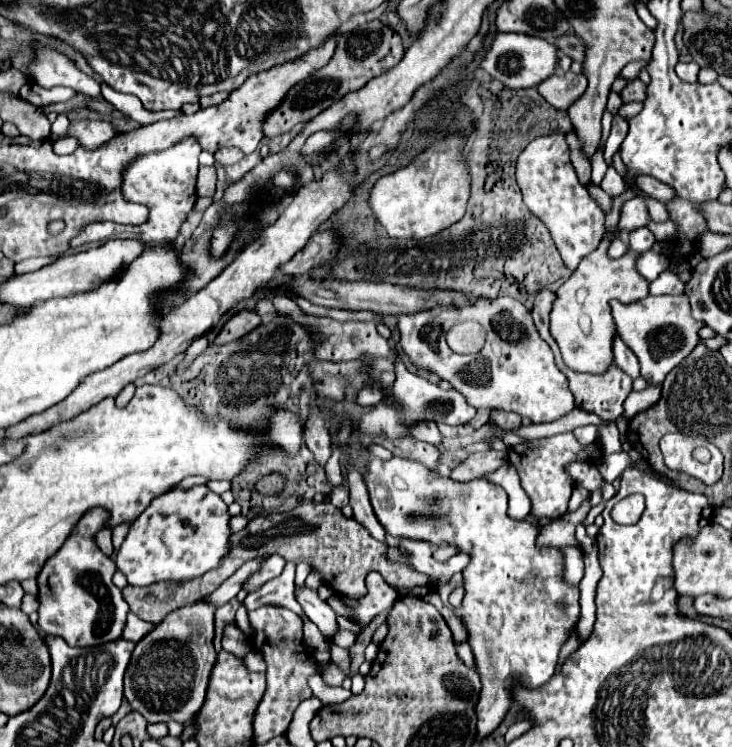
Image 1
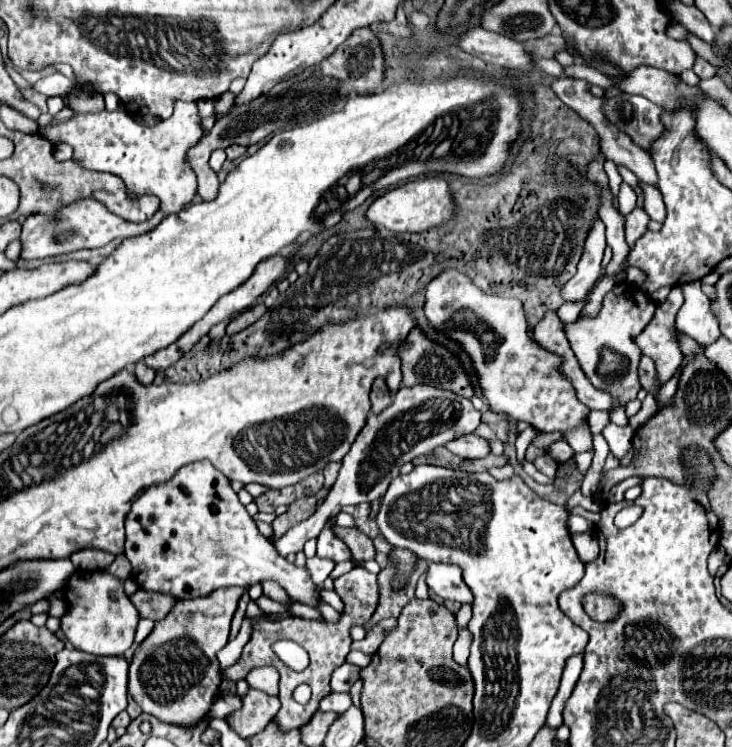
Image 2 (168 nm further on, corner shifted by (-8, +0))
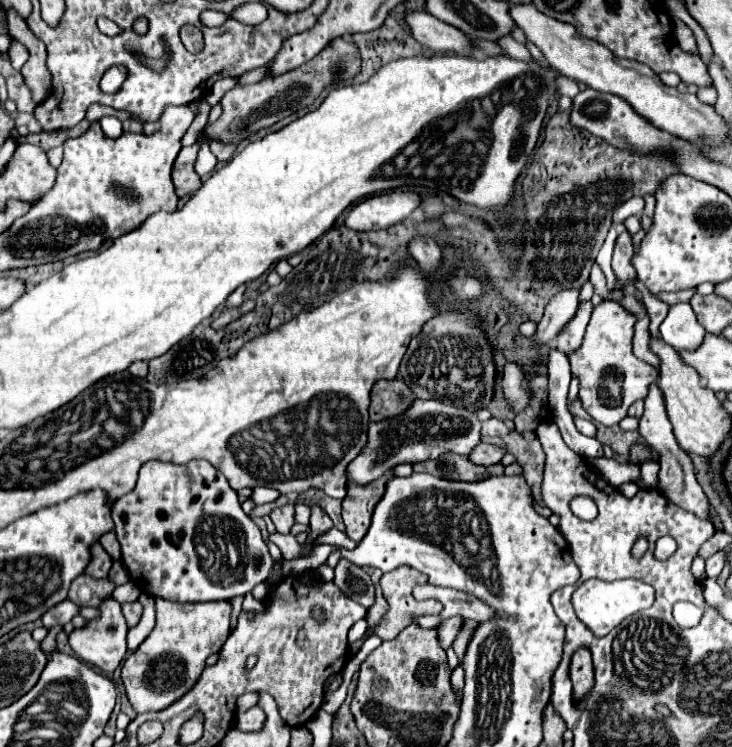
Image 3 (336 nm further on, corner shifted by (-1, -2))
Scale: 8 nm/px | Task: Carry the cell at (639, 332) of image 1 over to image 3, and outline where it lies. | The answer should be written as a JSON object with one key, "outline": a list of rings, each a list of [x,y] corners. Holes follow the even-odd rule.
{"outline":[[[644,316],[642,320],[638,320],[638,324],[634,328],[636,330],[636,334],[634,334],[634,356],[656,366],[656,356],[652,356],[652,350],[648,348],[648,336],[650,336],[648,324],[650,324],[650,320],[648,320],[648,316]]]}

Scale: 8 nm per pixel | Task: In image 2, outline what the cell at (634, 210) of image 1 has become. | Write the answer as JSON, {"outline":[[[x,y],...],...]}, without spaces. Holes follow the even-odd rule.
{"outline":[[[635,208],[631,214],[625,216],[625,238],[627,238],[627,244],[633,246],[637,242],[637,238],[641,238],[641,234],[647,230],[647,224],[649,224],[649,216],[643,208]]]}

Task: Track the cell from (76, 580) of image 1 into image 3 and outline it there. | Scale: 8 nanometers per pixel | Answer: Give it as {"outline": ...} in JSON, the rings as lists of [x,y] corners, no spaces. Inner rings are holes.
{"outline":[[[112,598],[104,600],[102,606],[100,606],[100,612],[102,612],[102,616],[98,620],[90,620],[86,628],[82,628],[82,630],[76,628],[70,634],[70,648],[84,662],[92,664],[100,672],[112,674],[120,666],[120,662],[124,660],[124,656],[126,656],[126,632],[128,632],[128,626],[126,626],[124,614],[120,610],[120,604],[116,600],[112,600]]]}

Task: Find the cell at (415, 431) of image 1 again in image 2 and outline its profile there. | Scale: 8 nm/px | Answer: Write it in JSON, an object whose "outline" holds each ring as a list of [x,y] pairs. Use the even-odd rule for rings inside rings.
{"outline":[[[467,434],[467,436],[459,436],[451,442],[445,444],[447,450],[451,450],[453,454],[465,458],[465,460],[475,460],[475,458],[485,458],[489,454],[489,444],[483,438],[477,438],[475,434]]]}

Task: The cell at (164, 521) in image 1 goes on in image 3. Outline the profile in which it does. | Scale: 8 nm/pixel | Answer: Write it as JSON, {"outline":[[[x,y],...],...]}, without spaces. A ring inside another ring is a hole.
{"outline":[[[196,458],[186,464],[148,460],[140,468],[134,490],[116,500],[112,520],[116,524],[122,562],[128,566],[130,580],[150,596],[160,596],[172,602],[232,600],[238,594],[250,592],[272,572],[274,560],[268,554],[258,526],[244,514],[226,476],[208,460]]]}

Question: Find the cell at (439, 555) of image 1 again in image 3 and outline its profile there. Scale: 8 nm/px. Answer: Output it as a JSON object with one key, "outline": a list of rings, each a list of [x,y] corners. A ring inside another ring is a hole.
{"outline":[[[460,664],[454,669],[454,672],[451,673],[450,679],[456,694],[462,699],[462,689],[464,687],[464,670]]]}

